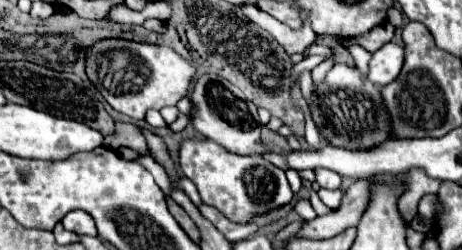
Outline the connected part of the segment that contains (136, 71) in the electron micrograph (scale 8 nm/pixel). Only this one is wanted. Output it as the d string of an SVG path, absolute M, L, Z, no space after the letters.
M100 39L86 49L88 79L116 111L132 119L144 119L148 109L176 105L188 93L194 73L196 69L166 45L126 39Z

